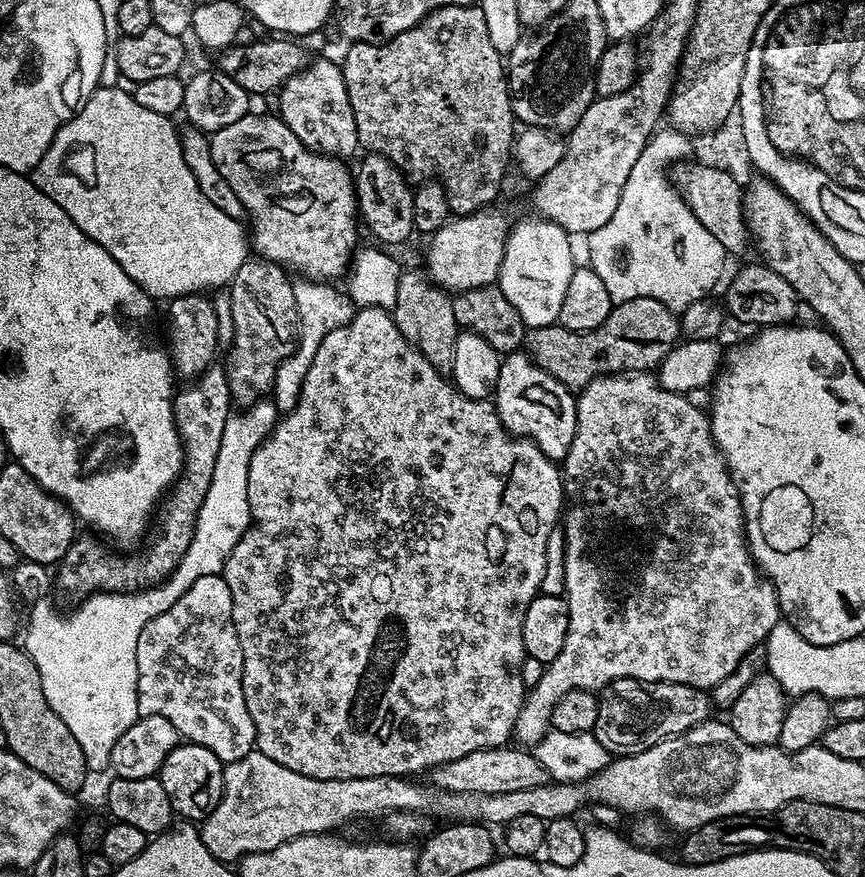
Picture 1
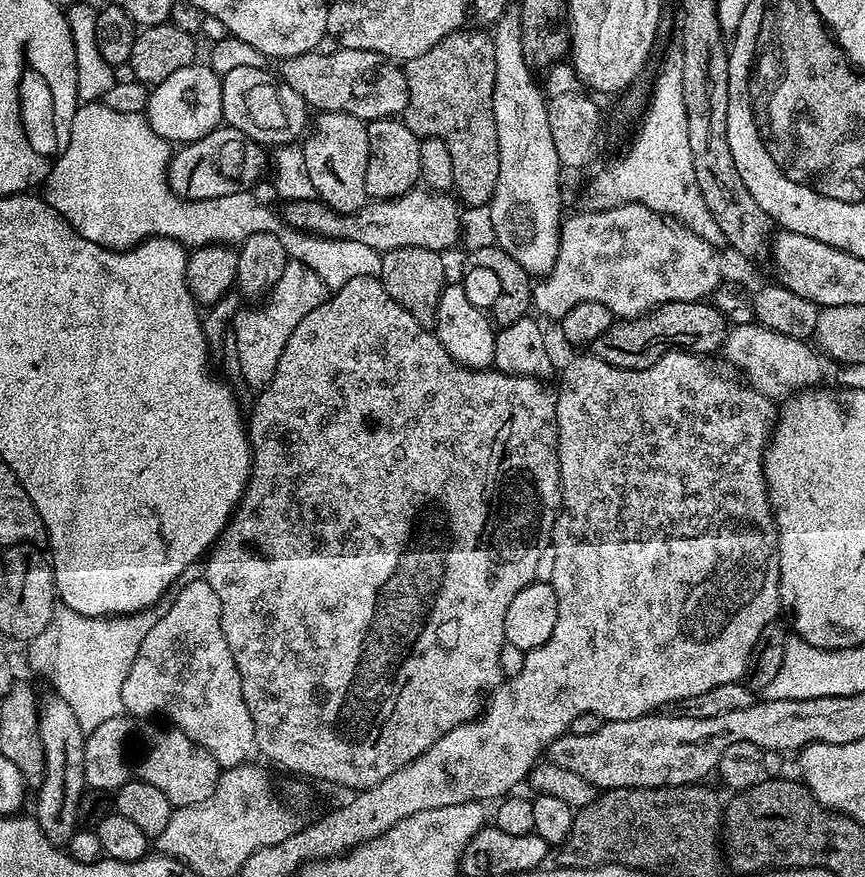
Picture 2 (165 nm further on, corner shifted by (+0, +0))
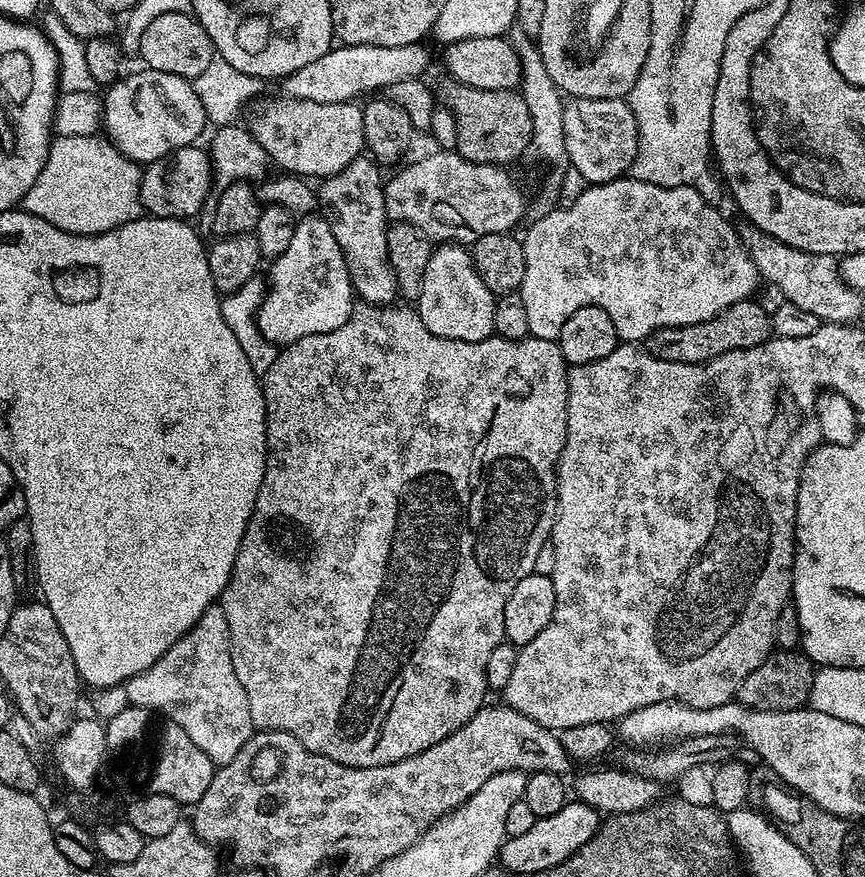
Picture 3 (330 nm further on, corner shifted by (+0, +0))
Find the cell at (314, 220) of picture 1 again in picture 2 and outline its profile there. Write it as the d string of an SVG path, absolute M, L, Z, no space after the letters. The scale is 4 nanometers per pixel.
M221 126L203 136L201 140L191 140L188 144L177 147L173 151L172 160L168 163L168 184L177 196L182 196L185 200L209 200L243 192L246 186L252 186L248 184L254 183L263 174L264 164L266 168L264 152L265 149L258 141L252 141L242 131Z

